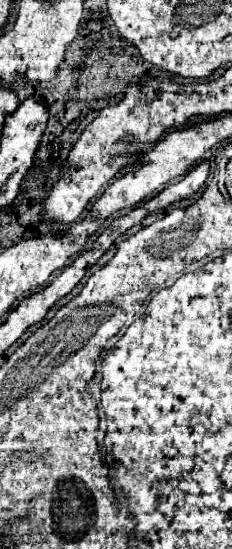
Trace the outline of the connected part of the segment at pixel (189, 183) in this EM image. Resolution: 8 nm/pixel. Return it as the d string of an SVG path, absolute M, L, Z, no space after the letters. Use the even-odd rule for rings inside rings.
M200 163L198 167L194 167L190 173L187 173L183 181L176 184L171 184L165 191L168 192L168 206L183 199L192 197L198 193L198 189L204 185L206 177L208 177L208 163ZM173 191L175 191L175 197L173 197ZM177 191L177 197L176 197Z

